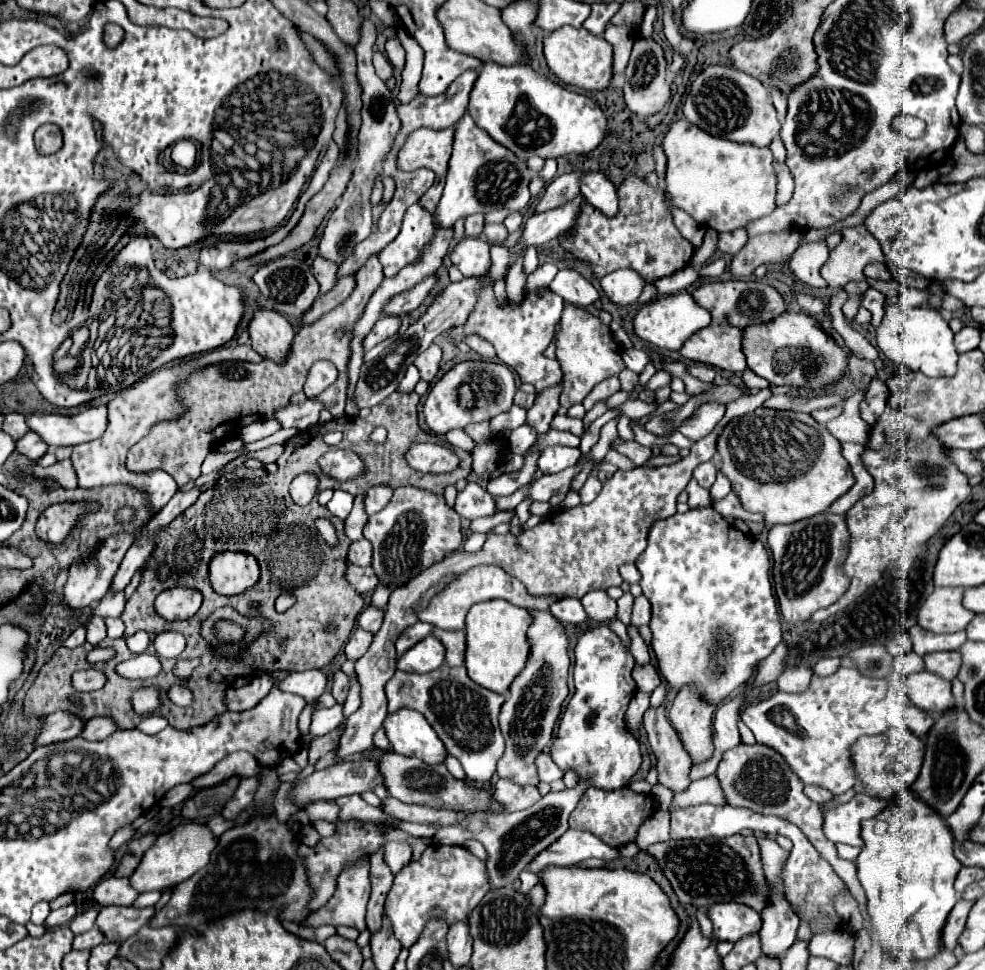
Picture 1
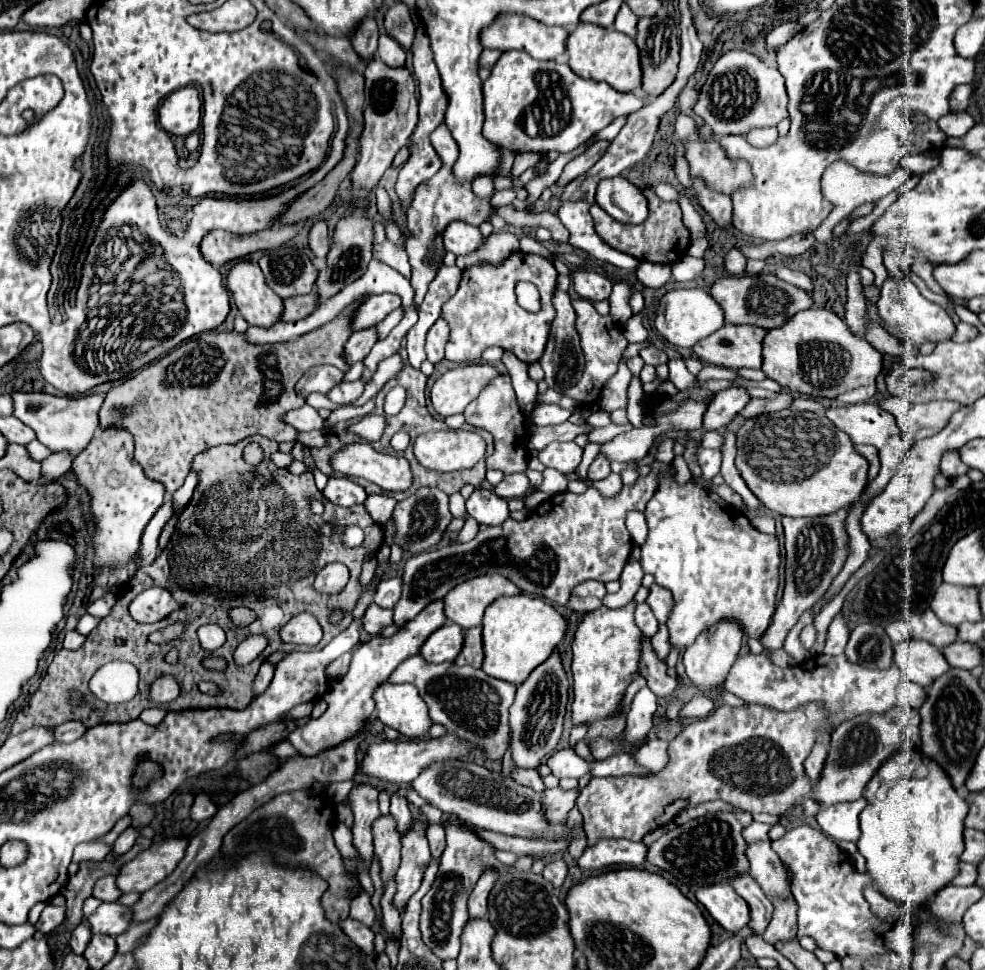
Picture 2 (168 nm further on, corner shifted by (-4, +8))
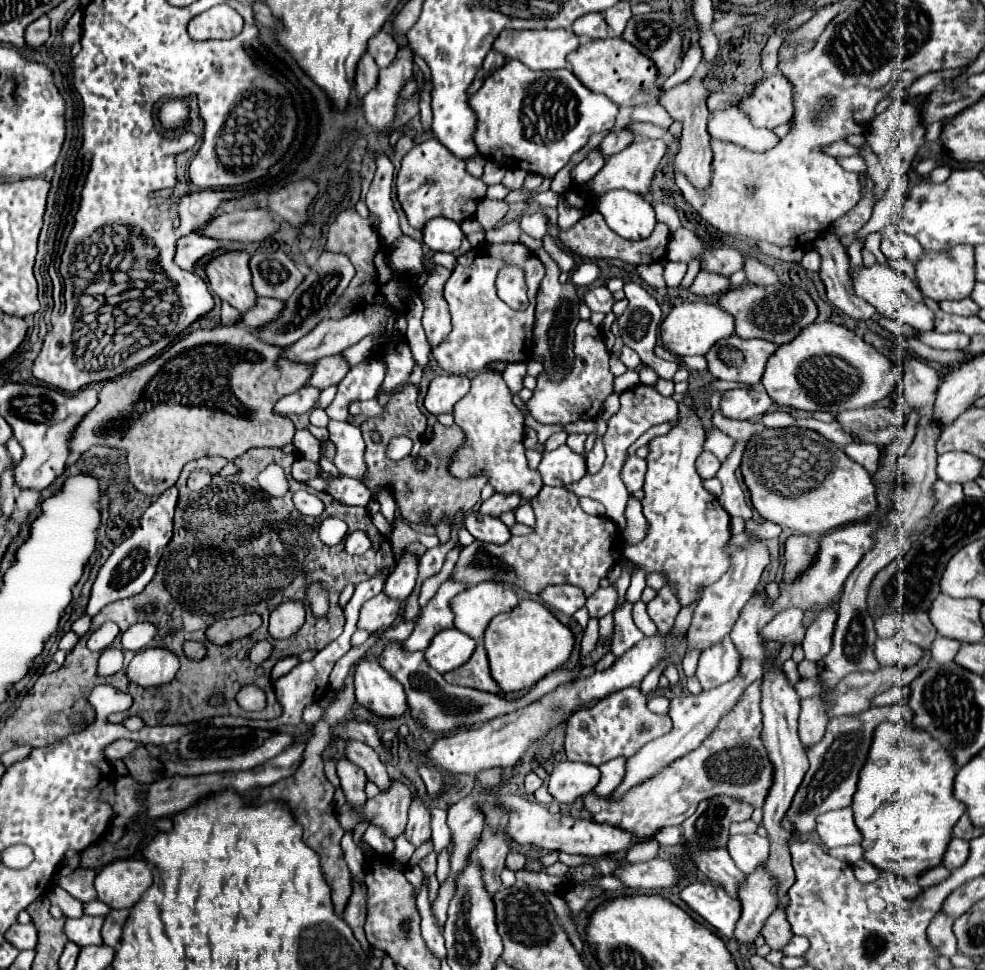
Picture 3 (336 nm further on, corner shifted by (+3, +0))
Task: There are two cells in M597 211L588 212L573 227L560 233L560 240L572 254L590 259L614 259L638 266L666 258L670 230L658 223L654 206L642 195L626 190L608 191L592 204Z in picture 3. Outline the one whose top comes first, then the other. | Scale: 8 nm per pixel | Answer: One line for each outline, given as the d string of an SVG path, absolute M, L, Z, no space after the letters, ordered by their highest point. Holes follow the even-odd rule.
M608 191L592 205L603 215L607 226L623 239L647 239L658 224L654 206L631 191Z
M597 211L588 212L573 227L560 233L560 240L572 254L590 259L614 259L638 266L648 263L660 262L666 258L667 242L670 230L664 223L658 223L650 237L647 239L632 241L623 239L607 226L603 215Z

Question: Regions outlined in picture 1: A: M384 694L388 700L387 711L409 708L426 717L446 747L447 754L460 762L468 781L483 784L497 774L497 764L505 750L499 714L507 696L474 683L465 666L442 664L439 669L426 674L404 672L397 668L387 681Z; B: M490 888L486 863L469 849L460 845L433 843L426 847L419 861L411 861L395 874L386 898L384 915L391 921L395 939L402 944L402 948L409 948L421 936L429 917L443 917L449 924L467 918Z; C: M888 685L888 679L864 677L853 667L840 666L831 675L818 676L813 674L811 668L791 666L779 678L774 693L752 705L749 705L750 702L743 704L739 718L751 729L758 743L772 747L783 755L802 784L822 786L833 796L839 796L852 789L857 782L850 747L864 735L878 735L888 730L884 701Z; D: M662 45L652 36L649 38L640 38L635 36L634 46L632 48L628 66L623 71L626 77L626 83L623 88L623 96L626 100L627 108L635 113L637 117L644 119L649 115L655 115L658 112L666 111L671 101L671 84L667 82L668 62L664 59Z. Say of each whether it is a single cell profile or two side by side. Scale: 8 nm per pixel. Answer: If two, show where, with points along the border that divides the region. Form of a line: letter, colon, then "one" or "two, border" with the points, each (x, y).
A: one
B: one
C: two, border (813, 674), (807, 686), (800, 691), (787, 691), (776, 688)
D: one

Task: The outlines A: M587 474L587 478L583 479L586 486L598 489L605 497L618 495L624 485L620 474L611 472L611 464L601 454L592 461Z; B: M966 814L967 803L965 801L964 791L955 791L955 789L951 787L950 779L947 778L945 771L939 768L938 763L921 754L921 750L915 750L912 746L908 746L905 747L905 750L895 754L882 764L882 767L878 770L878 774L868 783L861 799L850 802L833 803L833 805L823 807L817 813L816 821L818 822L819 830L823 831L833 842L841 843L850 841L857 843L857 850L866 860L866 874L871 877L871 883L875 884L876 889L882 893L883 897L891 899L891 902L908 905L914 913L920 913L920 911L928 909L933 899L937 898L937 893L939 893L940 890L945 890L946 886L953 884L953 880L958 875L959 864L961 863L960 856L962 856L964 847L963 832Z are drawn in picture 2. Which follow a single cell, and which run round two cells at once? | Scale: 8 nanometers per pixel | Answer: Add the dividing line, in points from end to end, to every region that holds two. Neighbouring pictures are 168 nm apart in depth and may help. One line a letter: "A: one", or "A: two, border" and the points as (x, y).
A: two, border (611, 473), (601, 480), (593, 481), (587, 476)
B: two, border (863, 795), (866, 804), (858, 815), (860, 834), (856, 842)

